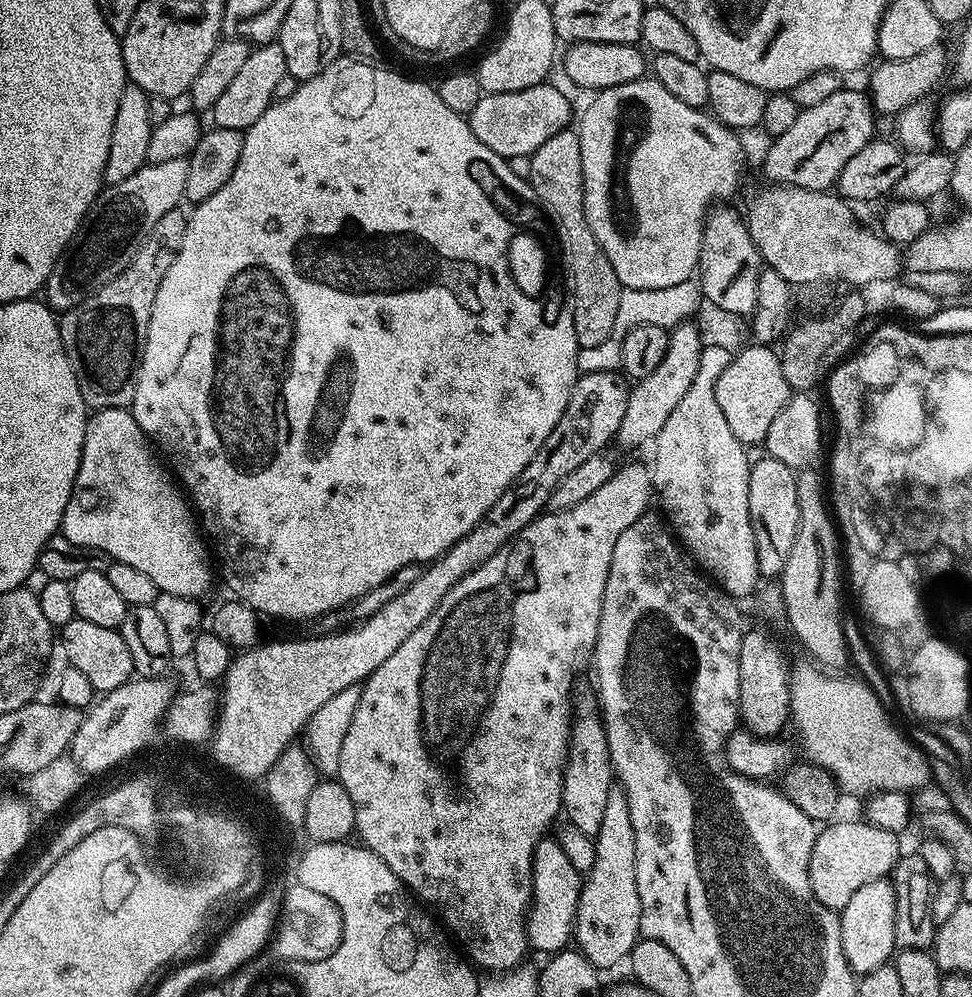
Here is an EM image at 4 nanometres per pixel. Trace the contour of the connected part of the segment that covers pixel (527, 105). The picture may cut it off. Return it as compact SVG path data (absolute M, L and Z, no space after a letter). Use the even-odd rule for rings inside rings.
M535 84L517 92L490 92L481 95L478 106L468 113L466 126L482 146L490 146L494 154L505 158L531 156L546 138L565 131L572 120L572 104L552 85Z

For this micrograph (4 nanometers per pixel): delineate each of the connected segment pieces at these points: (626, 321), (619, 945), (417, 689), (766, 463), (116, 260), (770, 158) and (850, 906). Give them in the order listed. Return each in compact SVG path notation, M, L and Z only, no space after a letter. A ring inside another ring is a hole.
M695 279L678 282L678 286L663 287L662 290L638 290L623 288L620 291L617 317L614 320L614 330L611 336L596 347L580 348L576 353L576 367L581 373L613 372L621 369L621 344L625 335L640 325L662 326L669 330L677 324L685 323L703 303L703 292Z
M619 786L610 790L602 826L594 837L594 866L583 877L576 911L574 944L597 970L612 968L629 959L640 936L638 882L634 879L634 826L630 826L630 806Z
M647 463L624 464L621 468L619 465L619 467L613 471L609 480L602 486L598 486L598 490L594 490L594 494L590 494L590 498L578 502L578 506L570 506L570 510L566 510L565 512L545 511L543 514L537 516L536 519L529 522L514 539L507 540L485 564L480 564L478 570L466 574L466 578L462 578L457 582L446 594L446 598L442 598L442 602L434 610L434 614L430 614L430 618L426 618L426 622L422 622L422 626L418 626L418 630L414 630L414 634L410 634L410 638L406 638L406 642L402 642L402 646L398 646L398 650L394 650L394 654L390 654L390 658L386 658L386 662L382 662L382 666L378 666L378 670L374 670L371 676L363 681L362 687L360 688L360 701L358 702L357 710L354 711L354 718L351 719L346 738L343 739L340 768L338 771L338 781L346 788L354 804L354 818L356 819L355 835L358 837L359 843L363 844L365 848L370 849L374 854L378 854L378 858L382 858L382 862L386 862L386 866L390 866L390 870L394 870L396 877L404 883L405 888L408 889L409 893L411 893L417 901L427 905L427 907L439 917L442 924L442 919L444 919L445 925L443 924L443 927L447 929L449 933L452 931L453 934L456 935L457 941L455 940L455 943L462 949L463 955L467 957L477 969L483 970L483 968L485 968L488 974L509 972L511 968L521 967L521 965L525 963L524 955L530 952L526 917L532 902L532 859L536 853L536 848L540 845L540 841L549 835L550 829L557 823L556 815L559 817L562 812L560 799L562 798L562 782L564 781L564 763L568 760L568 741L570 739L570 700L568 704L568 691L572 688L572 672L582 671L587 664L589 667L590 661L593 659L596 651L598 626L600 625L600 615L602 614L602 598L604 597L606 578L610 570L610 558L614 558L614 546L618 543L618 537L622 535L622 530L626 530L626 526L631 526L640 515L649 511L651 504L648 503L650 503L651 500L654 500L654 489L652 487L652 474L649 465Z
M766 455L757 465L748 469L748 505L750 506L750 518L752 519L752 529L754 530L754 546L758 554L758 570L761 577L779 577L780 572L786 566L786 558L790 558L790 546L794 546L794 534L798 534L798 490L796 489L796 472L785 462L780 462L776 458Z
M182 158L147 163L138 170L138 174L130 174L130 178L122 182L107 185L84 215L76 237L69 242L67 250L48 275L48 307L60 314L69 312L106 286L106 282L122 274L122 270L130 266L134 254L138 254L142 242L146 242L150 230L154 230L155 224L170 210L181 207L187 169L188 162Z
M842 86L838 94L825 98L819 106L801 108L798 119L786 134L771 141L764 156L764 172L773 185L804 187L806 190L827 192L842 174L842 166L874 138L877 113L869 93Z
M891 879L866 882L866 886L860 887L854 898L850 898L850 902L839 909L838 915L842 950L853 972L863 974L893 959L897 946L894 938L894 892Z

